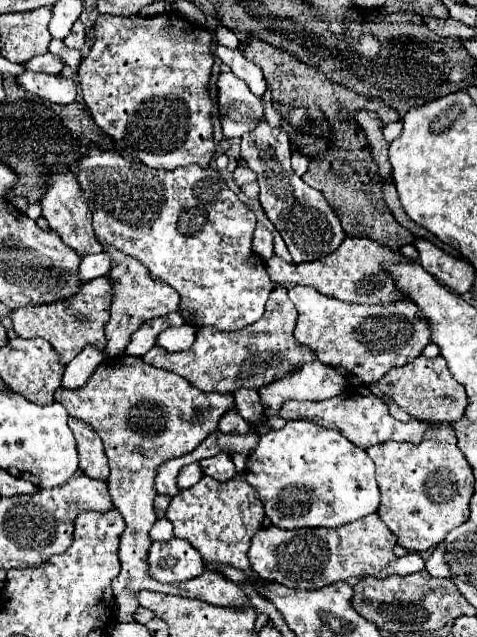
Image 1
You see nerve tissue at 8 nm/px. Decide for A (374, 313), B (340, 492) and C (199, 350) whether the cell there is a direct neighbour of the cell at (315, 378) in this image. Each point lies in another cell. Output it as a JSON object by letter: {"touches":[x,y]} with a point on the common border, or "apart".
{"A":{"touches":[332,366]},"B":{"touches":[280,427]},"C":{"touches":[288,375]}}

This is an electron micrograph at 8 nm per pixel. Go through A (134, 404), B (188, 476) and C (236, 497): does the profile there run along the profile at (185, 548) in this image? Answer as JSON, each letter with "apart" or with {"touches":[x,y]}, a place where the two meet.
{"A":{"touches":[160,581]},"B":"apart","C":{"touches":[191,545]}}

